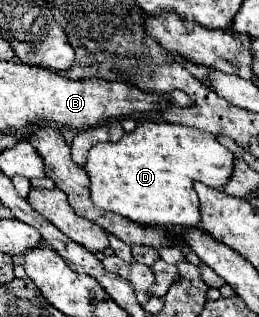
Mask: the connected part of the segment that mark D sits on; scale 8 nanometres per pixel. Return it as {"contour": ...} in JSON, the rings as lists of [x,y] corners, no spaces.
{"contour":[[[146,122],[118,142],[96,144],[86,162],[92,202],[108,212],[130,218],[140,226],[198,226],[200,202],[192,188],[194,180],[222,190],[232,174],[234,154],[214,134],[198,128]]]}

